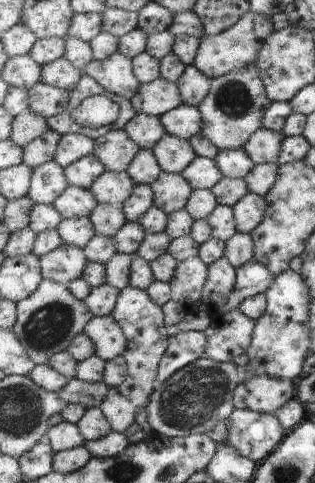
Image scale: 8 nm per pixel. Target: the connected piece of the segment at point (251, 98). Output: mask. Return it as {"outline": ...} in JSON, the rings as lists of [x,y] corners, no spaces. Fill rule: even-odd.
{"outline":[[[257,65],[212,79],[210,94],[200,104],[204,114],[202,135],[210,138],[221,150],[245,148],[255,134],[264,128],[264,120],[272,104]]]}

